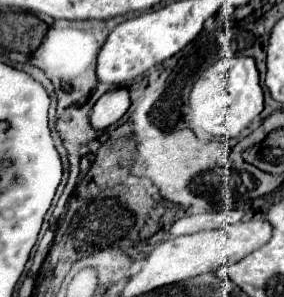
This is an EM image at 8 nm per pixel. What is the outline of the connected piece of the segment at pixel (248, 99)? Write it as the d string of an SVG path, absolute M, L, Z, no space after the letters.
M220 59L212 67L208 67L192 87L190 109L194 115L194 123L212 137L236 137L264 109L264 93L258 81L260 75L254 65L254 59Z

